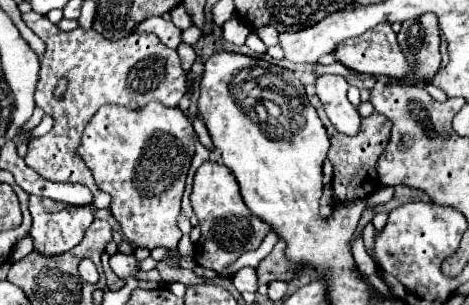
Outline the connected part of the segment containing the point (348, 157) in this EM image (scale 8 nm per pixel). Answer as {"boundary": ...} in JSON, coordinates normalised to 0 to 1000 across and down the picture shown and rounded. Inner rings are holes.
{"boundary":[[[663,315],[659,334],[676,354],[676,374],[680,374],[689,413],[697,420],[697,439],[701,439],[701,459],[706,459],[701,525],[710,531],[710,577],[714,577],[710,584],[710,630],[714,630],[714,649],[723,662],[744,662],[744,656],[757,656],[757,649],[783,649],[787,630],[795,630],[808,610],[800,531],[804,531],[804,518],[812,511],[812,498],[821,492],[821,479],[829,466],[834,400],[821,380],[812,380],[812,374],[800,367],[791,387],[778,387],[770,400],[770,426],[765,426],[761,446],[736,446],[736,439],[719,433],[701,407],[697,374],[689,367],[689,341],[680,334],[676,315]]]}

